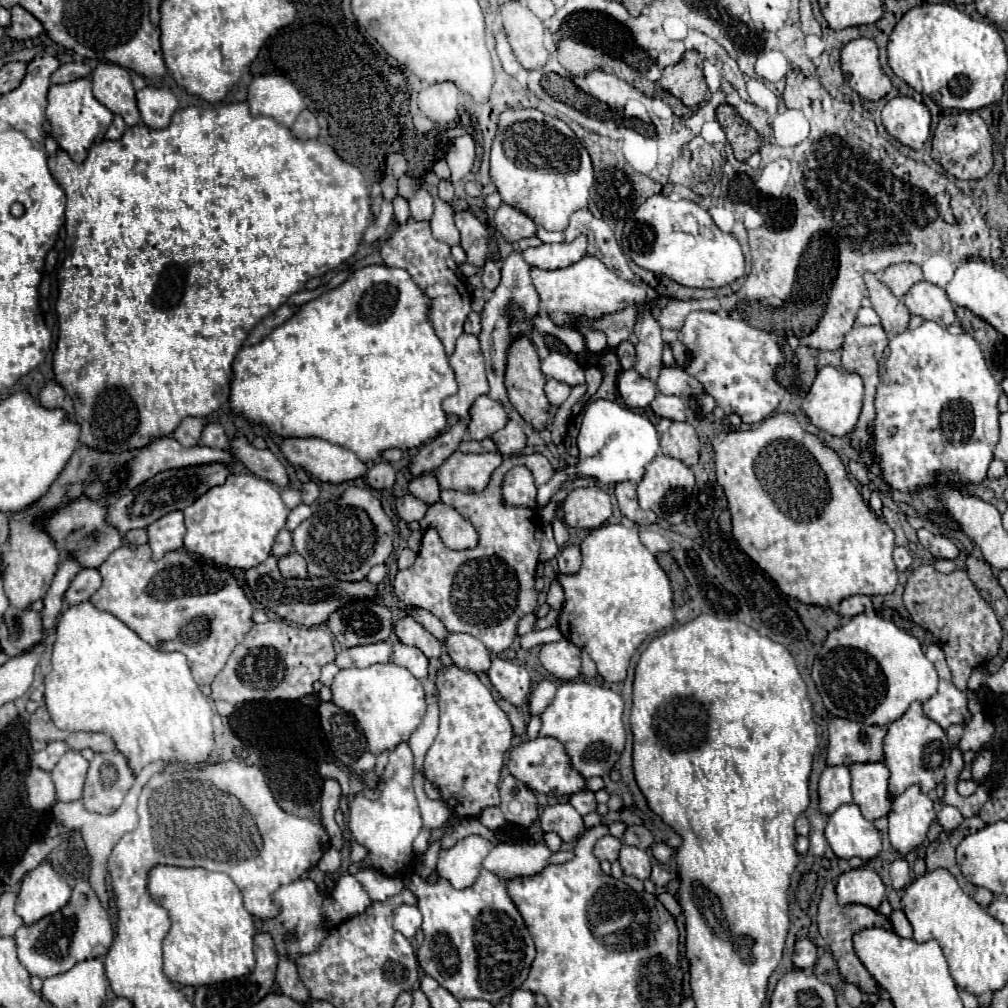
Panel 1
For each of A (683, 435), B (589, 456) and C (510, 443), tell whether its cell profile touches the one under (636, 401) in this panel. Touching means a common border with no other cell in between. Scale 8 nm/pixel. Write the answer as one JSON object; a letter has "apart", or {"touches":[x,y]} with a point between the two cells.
{"A":"apart","B":{"touches":[627,406]},"C":"apart"}

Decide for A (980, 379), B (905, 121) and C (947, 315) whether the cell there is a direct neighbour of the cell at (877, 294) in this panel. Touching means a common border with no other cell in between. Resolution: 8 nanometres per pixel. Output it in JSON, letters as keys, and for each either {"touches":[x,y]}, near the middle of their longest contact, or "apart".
{"A":{"touches":[898,332]},"B":"apart","C":{"touches":[906,307]}}

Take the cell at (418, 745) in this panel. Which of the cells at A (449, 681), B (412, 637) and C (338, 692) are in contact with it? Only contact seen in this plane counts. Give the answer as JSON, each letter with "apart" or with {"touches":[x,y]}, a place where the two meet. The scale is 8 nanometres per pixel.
{"A":{"touches":[435,735]},"B":"apart","C":{"touches":[422,720]}}

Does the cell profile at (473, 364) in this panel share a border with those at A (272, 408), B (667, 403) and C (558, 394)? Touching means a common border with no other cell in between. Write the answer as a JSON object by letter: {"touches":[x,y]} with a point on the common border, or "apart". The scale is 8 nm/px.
{"A":{"touches":[456,385]},"B":"apart","C":"apart"}

